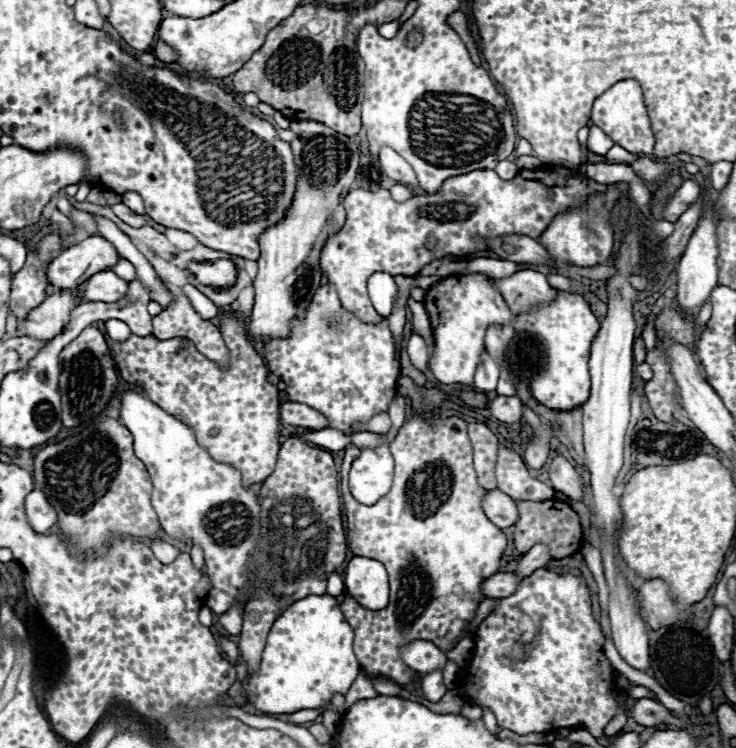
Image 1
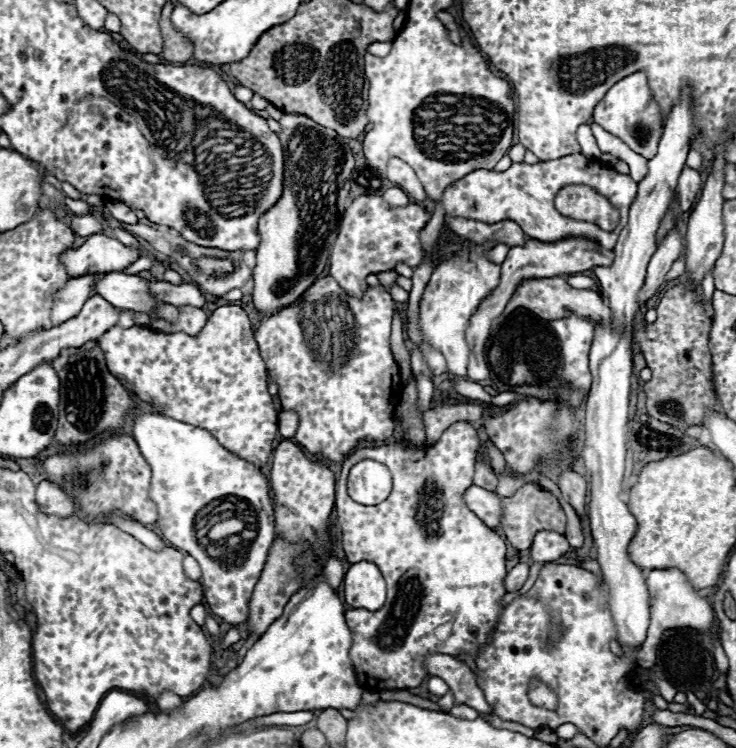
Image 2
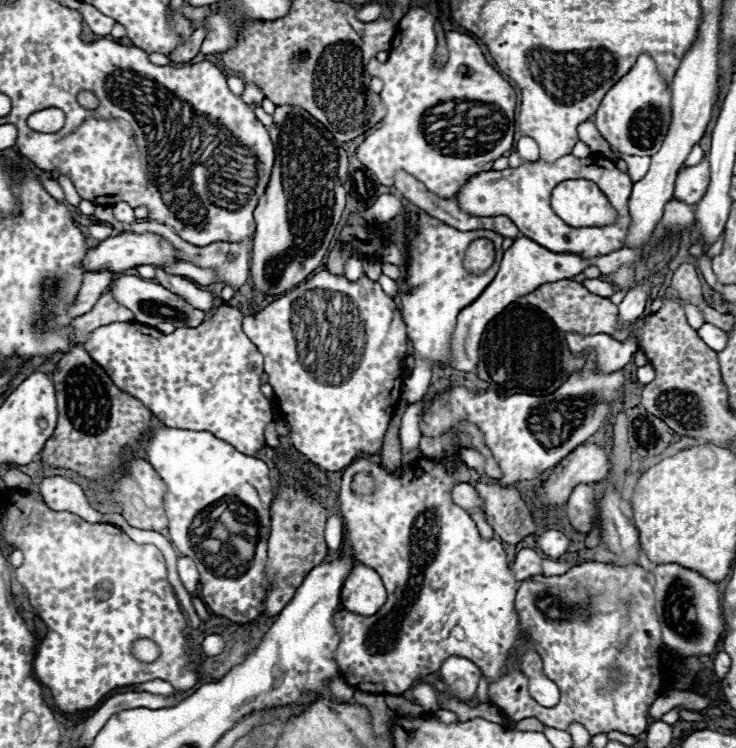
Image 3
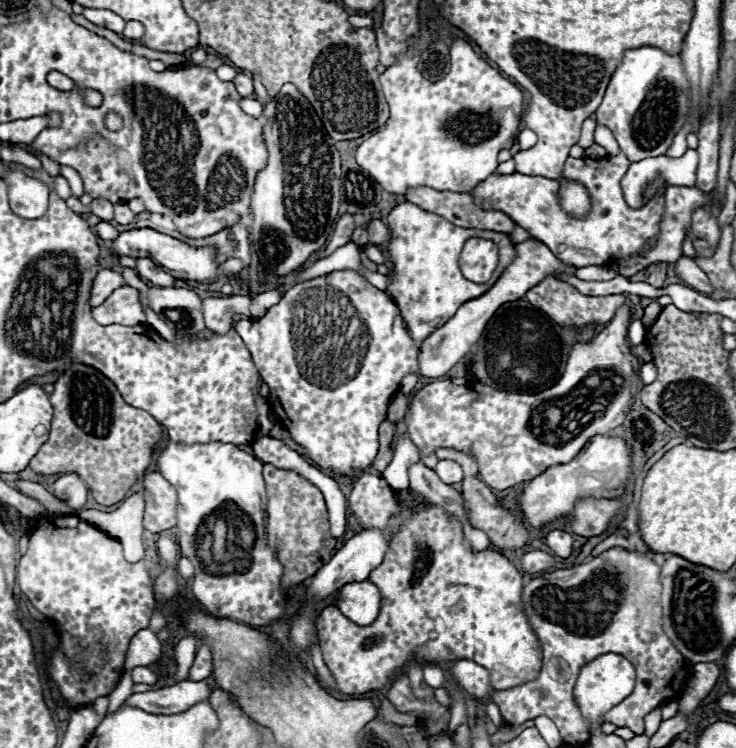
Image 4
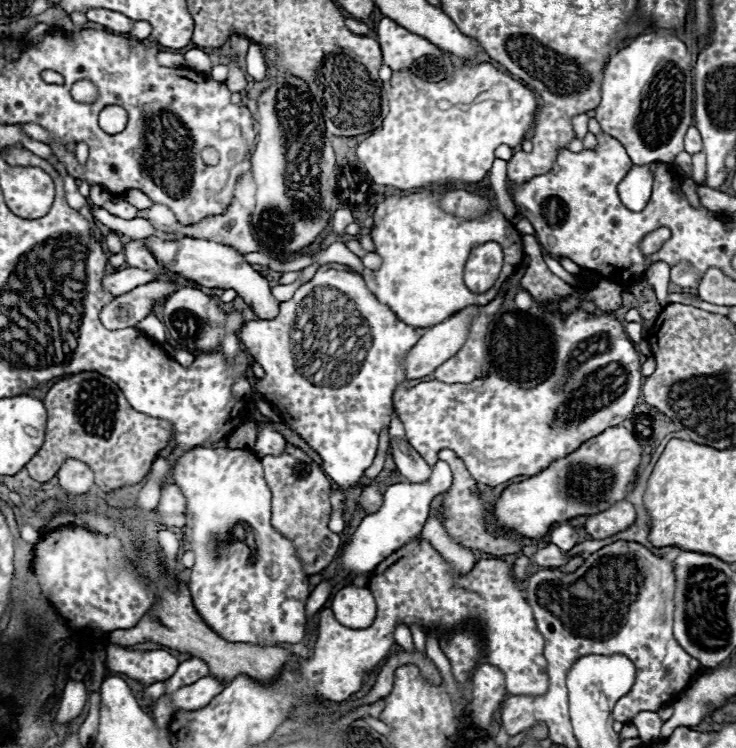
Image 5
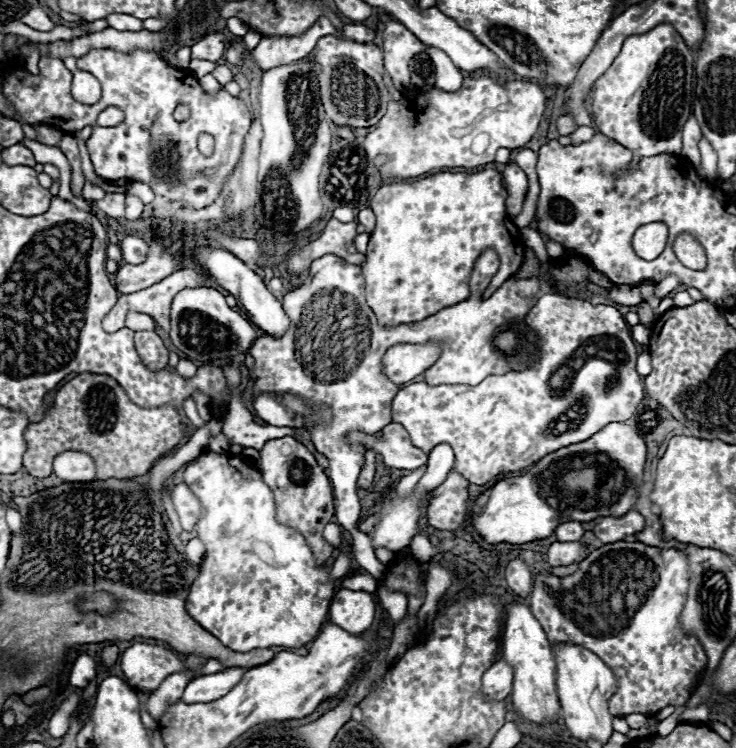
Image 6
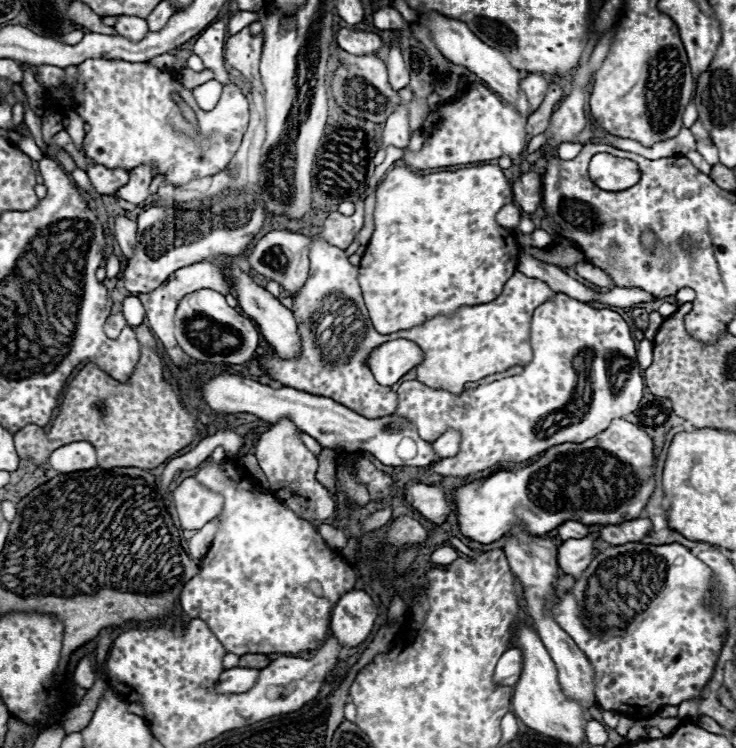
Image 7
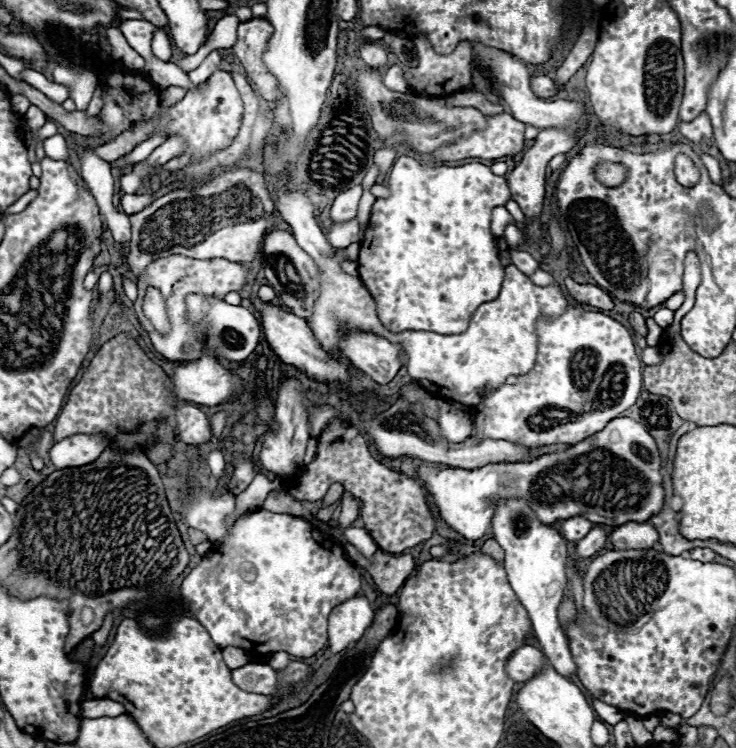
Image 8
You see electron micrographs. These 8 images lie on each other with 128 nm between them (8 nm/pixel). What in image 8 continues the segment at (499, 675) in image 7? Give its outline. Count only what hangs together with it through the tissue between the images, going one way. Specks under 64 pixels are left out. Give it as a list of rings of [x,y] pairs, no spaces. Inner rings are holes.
[[[522,646],[518,648],[506,662],[506,674],[514,682],[526,682],[530,680],[536,672],[540,672],[546,666],[546,658],[542,650],[534,646]]]

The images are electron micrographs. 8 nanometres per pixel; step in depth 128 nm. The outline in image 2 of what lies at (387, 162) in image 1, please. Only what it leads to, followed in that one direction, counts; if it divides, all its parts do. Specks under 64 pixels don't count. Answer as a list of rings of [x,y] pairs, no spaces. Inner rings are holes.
[[[400,158],[388,160],[386,174],[388,174],[388,180],[400,184],[404,188],[404,192],[408,192],[408,196],[412,196],[416,202],[422,202],[422,200],[428,198],[422,184],[416,178],[416,174],[412,172],[412,168],[408,164],[404,164]]]

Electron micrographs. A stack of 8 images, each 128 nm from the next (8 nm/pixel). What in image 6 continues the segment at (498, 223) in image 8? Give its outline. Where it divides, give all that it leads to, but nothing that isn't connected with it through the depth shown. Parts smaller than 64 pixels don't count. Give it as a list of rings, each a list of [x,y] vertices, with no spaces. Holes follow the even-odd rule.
[[[508,162],[504,172],[502,172],[502,178],[504,178],[504,188],[508,192],[508,198],[506,198],[506,212],[516,218],[522,210],[522,204],[524,204],[524,198],[526,198],[526,192],[528,192],[528,178],[524,174],[522,168],[516,166],[516,162]]]

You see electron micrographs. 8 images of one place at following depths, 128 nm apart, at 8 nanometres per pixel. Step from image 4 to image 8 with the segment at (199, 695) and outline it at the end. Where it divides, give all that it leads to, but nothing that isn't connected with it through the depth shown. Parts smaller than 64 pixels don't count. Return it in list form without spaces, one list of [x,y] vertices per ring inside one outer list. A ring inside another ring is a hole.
[[[246,664],[232,670],[232,682],[246,692],[272,694],[276,688],[276,670],[268,664]]]

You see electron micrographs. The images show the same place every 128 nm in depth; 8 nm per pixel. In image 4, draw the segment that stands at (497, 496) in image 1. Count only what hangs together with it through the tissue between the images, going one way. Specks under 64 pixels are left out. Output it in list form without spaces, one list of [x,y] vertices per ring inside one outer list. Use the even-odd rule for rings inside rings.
[[[422,462],[410,466],[410,488],[430,504],[442,506],[452,516],[458,516],[460,520],[464,520],[464,524],[468,524],[468,510],[464,506],[462,492],[450,484],[444,484],[434,474],[434,470],[426,468]],[[472,526],[472,532],[466,532],[466,538],[468,538],[472,550],[476,550],[476,552],[490,548],[490,538],[482,530],[478,530],[474,526]]]

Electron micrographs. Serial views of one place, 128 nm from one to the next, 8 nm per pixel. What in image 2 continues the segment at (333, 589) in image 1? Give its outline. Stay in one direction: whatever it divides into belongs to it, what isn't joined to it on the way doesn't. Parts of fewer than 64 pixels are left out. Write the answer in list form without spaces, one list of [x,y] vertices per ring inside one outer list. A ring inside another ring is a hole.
[[[332,554],[332,556],[326,560],[326,564],[324,564],[324,576],[326,576],[328,584],[330,584],[334,590],[338,590],[338,586],[342,584],[342,578],[344,578],[344,568],[342,568],[340,560],[338,560],[334,554]]]

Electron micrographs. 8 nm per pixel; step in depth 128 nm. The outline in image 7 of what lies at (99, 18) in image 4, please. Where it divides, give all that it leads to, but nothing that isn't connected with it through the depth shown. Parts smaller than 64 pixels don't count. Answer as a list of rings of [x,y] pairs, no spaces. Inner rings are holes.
[[[118,16],[114,28],[120,36],[128,36],[130,40],[142,40],[148,34],[146,20],[136,16]]]

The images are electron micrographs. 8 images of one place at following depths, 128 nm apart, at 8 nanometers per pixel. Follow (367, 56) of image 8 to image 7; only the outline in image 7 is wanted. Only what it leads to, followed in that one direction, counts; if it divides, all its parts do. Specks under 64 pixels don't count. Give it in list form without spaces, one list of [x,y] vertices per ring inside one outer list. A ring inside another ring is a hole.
[[[338,28],[336,32],[336,42],[340,48],[352,54],[368,54],[368,52],[378,52],[382,46],[382,40],[374,32],[362,32],[362,30],[348,30],[348,28]]]

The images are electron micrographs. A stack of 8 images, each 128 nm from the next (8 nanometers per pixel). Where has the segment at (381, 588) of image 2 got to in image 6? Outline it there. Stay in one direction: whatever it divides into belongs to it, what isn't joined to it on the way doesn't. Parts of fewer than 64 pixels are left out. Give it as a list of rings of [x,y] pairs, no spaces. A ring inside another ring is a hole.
[[[340,590],[336,592],[330,604],[330,620],[352,634],[366,632],[376,616],[376,602],[370,592],[352,592]]]

